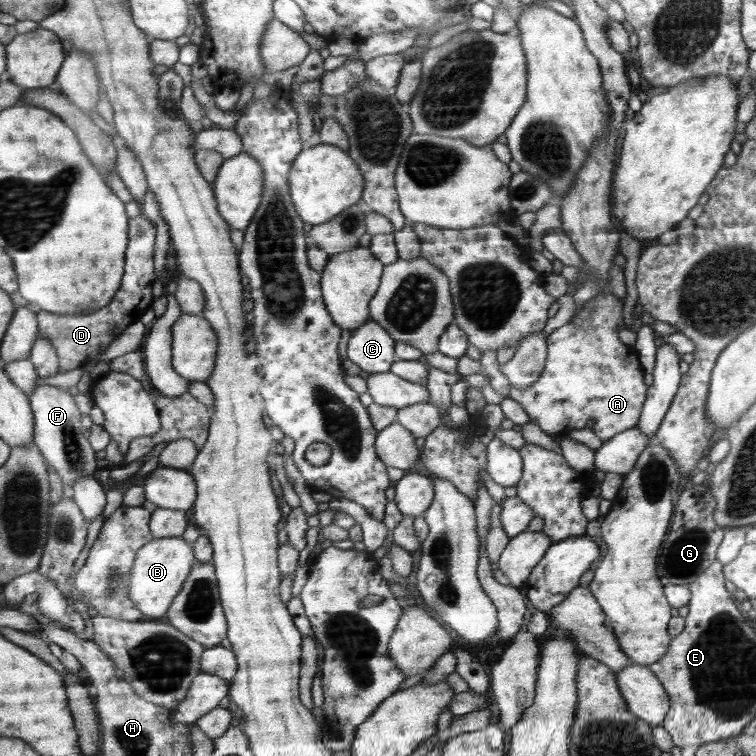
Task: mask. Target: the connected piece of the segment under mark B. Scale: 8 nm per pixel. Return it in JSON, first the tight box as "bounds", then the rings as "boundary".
{"bounds":[130,537,196,618],"boundary":[[[167,537],[155,539],[147,544],[138,553],[137,562],[134,563],[133,582],[130,583],[130,596],[134,604],[141,610],[144,616],[150,618],[164,618],[166,610],[178,595],[188,573],[195,566],[196,556],[192,544],[181,537]]]}

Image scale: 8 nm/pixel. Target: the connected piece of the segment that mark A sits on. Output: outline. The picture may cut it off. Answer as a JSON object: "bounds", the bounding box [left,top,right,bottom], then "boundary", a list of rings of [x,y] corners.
{"bounds":[510,290,648,442],"boundary":[[[608,290],[579,307],[571,321],[547,336],[546,364],[538,380],[530,388],[510,394],[544,432],[554,436],[590,428],[606,442],[640,422],[648,386],[638,370],[638,358],[628,358],[630,348],[618,338],[622,308],[623,300]]]}

